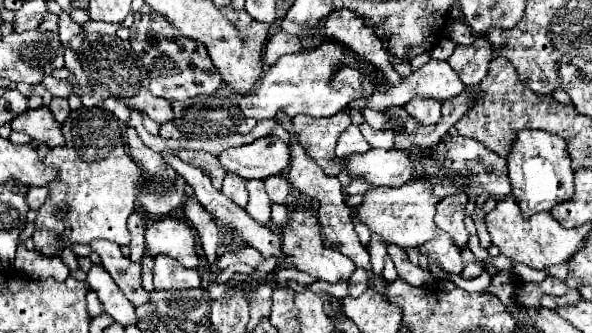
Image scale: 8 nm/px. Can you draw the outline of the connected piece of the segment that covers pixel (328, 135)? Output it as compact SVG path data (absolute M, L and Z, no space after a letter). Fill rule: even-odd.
M340 112L334 118L308 118L308 116L296 116L292 118L292 126L296 130L300 146L310 154L312 160L316 160L318 166L326 170L326 174L336 176L338 170L332 166L334 146L338 142L338 136L350 126L350 114Z

